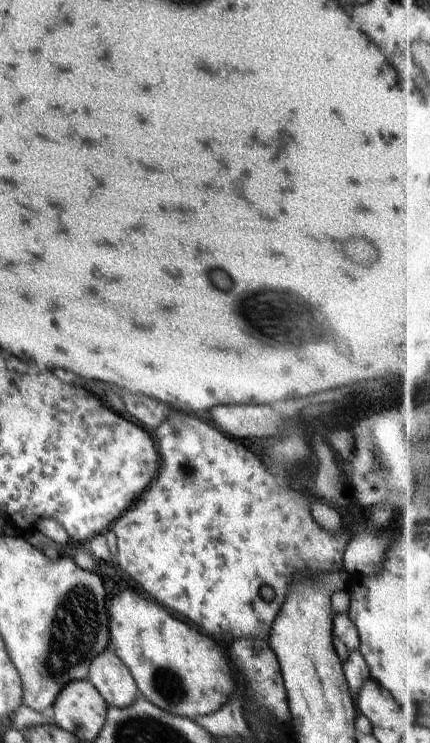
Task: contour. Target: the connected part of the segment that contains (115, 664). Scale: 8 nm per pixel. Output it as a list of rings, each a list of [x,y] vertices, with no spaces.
[[[110,649],[101,652],[89,666],[88,682],[109,706],[126,708],[141,696],[124,662]]]

